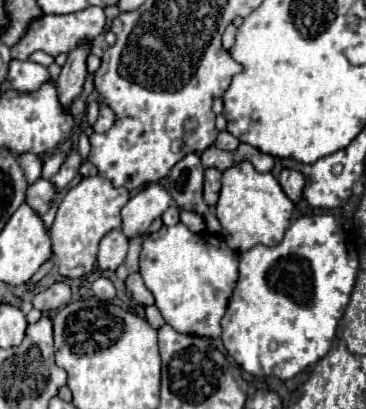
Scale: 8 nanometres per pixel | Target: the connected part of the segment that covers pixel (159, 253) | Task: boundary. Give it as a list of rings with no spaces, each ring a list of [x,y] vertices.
[[[177,223],[173,227],[161,227],[157,233],[151,233],[143,241],[139,273],[143,275],[145,285],[155,295],[155,305],[159,307],[163,319],[175,331],[217,339],[221,337],[221,319],[237,283],[237,263],[237,253],[227,247],[223,237],[211,233],[191,233],[183,223]]]

